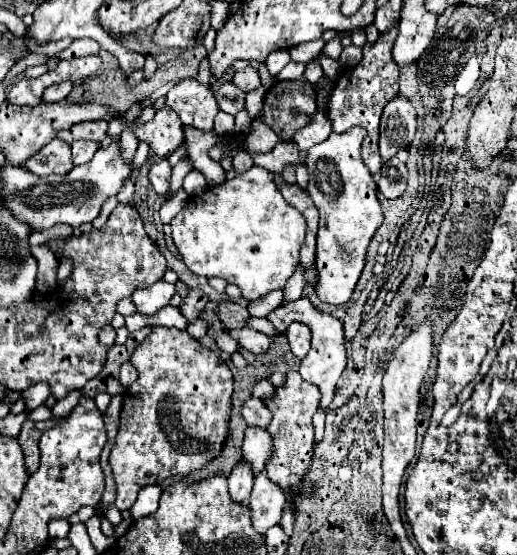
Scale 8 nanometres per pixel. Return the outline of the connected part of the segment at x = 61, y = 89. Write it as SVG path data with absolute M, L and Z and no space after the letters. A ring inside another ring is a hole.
M53 84L43 92L43 102L63 102L67 98L67 94L71 92L73 84Z

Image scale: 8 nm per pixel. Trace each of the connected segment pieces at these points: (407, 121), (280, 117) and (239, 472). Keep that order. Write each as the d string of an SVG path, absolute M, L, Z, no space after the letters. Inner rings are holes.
M395 96L393 100L389 100L381 116L381 158L387 160L395 156L399 148L409 146L415 136L415 126L415 108L411 106L411 102L405 96Z
M299 78L275 82L265 96L261 116L281 140L291 140L311 120L315 110L315 88L305 78Z
M239 460L229 474L229 494L235 502L247 504L253 488L253 470L247 460Z

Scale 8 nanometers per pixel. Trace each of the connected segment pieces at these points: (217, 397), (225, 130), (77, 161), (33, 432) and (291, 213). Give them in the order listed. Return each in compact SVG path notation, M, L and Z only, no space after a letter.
M151 326L151 334L135 348L131 364L137 368L139 378L125 390L121 428L109 456L109 464L117 482L115 506L119 510L129 510L143 486L157 484L175 474L187 476L191 470L203 468L219 454L221 444L227 436L229 404L233 392L233 374L225 360L217 352L201 346L199 340L191 338L185 330L179 328Z
M219 112L217 118L215 118L215 132L219 136L231 136L233 134L233 124L235 124L235 118L227 112Z
M77 140L71 144L71 150L73 150L73 164L75 166L81 166L81 164L87 164L93 154L97 152L99 144L97 142L91 142L91 140Z
M25 420L23 428L21 428L21 434L17 438L21 448L23 448L23 454L25 454L27 470L31 474L37 472L37 468L39 468L39 448L37 448L37 442L39 442L39 436L43 434L43 430L39 430L37 426L39 424L33 422L33 420Z
M251 166L247 172L225 180L219 186L207 188L203 194L187 200L185 208L171 220L173 244L177 246L187 268L197 276L219 276L229 284L237 284L245 300L257 300L271 290L283 290L287 280L299 266L299 248L305 242L307 220L299 210L291 208L273 182L273 174L261 166Z

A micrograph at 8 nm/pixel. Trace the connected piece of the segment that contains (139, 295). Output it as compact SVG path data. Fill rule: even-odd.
M159 280L159 282L155 282L153 286L149 286L145 290L137 290L131 298L135 302L138 313L151 316L165 305L168 305L175 293L175 284Z

